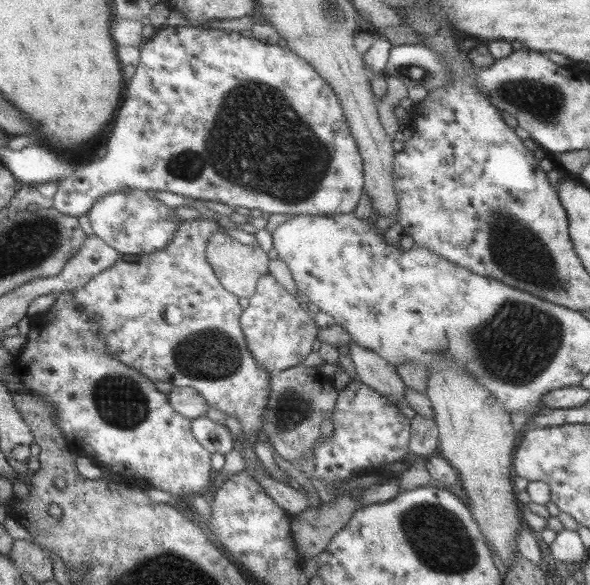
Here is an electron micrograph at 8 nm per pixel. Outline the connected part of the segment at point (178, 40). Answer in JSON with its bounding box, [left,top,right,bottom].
[49,25,363,217]

